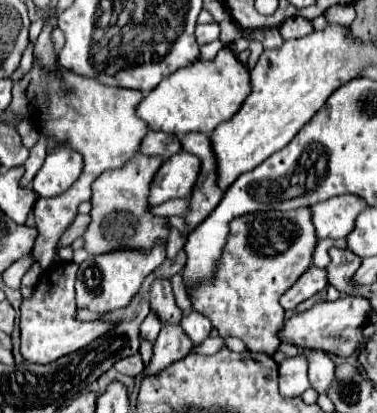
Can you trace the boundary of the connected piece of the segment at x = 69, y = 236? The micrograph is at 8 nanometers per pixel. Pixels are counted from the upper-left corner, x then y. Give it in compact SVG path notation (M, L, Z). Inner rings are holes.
M76 217L76 221L68 227L68 231L62 235L62 239L60 239L60 243L58 243L58 247L62 247L62 245L68 245L68 243L72 243L74 239L78 239L78 237L82 237L84 233L86 233L86 227L88 227L88 223L90 223L90 217Z

